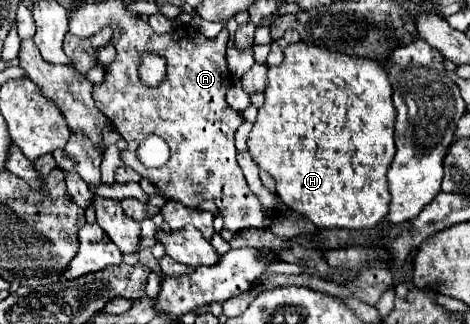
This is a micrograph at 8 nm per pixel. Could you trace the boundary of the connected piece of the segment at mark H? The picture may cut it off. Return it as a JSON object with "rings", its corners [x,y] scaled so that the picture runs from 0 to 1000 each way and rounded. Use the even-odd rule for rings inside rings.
{"rings":[[[630,130],[604,148],[604,191],[596,204],[574,204],[570,210],[570,259],[562,278],[562,327],[549,340],[549,364],[540,377],[536,407],[528,414],[528,463],[545,506],[566,525],[583,556],[587,556],[587,599],[596,617],[626,654],[651,667],[655,679],[668,685],[677,704],[698,704],[698,698],[723,698],[736,710],[774,710],[774,704],[800,704],[817,667],[826,660],[826,562],[817,562],[817,537],[843,475],[838,451],[838,377],[843,377],[843,340],[834,321],[834,265],[826,253],[821,216],[813,198],[800,198],[791,179],[762,179],[762,173],[736,173],[723,160],[702,160],[677,142],[655,142],[647,130]]]}

